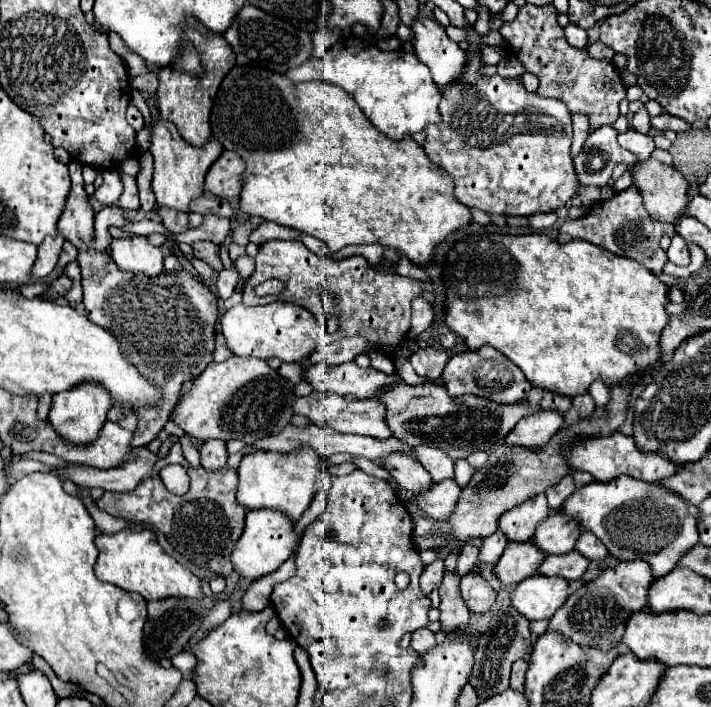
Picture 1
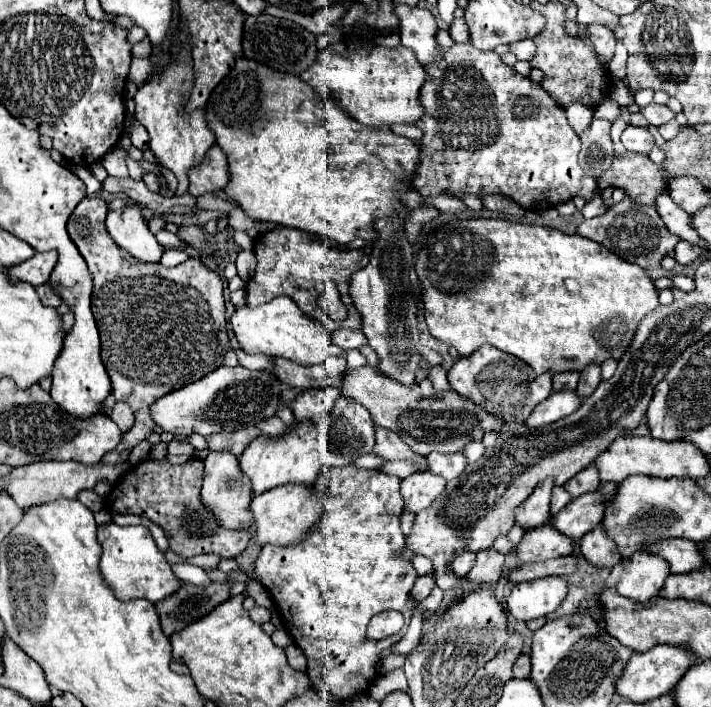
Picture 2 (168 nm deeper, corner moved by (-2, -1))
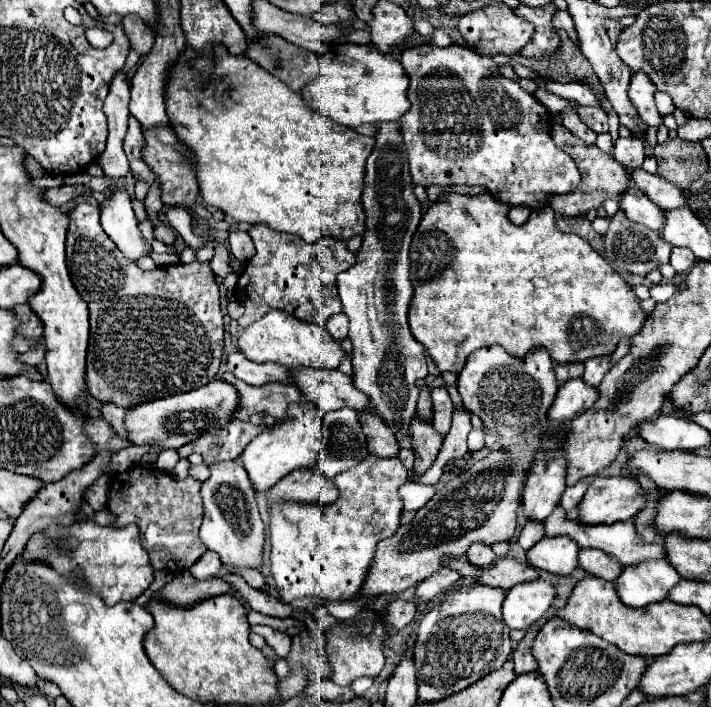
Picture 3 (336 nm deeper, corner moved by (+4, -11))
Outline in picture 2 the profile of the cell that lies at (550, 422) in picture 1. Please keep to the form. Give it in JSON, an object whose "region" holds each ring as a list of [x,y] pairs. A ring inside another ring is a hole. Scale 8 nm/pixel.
{"region":[[[559,391],[559,393],[551,393],[551,397],[547,397],[547,401],[539,403],[531,417],[527,417],[525,425],[527,427],[543,427],[549,423],[555,423],[563,417],[567,417],[569,413],[577,411],[581,405],[581,399],[577,397],[575,391]]]}

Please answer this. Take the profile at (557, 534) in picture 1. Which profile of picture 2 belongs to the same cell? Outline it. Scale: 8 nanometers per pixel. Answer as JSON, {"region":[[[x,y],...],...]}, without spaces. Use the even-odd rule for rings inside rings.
{"region":[[[601,483],[599,491],[585,493],[565,505],[557,515],[549,519],[553,529],[567,535],[573,541],[579,541],[585,533],[595,529],[601,523],[603,509],[611,495],[615,493],[617,483]]]}

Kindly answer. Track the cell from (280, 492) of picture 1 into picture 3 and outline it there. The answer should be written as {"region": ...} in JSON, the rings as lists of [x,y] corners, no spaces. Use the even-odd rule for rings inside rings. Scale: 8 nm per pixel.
{"region":[[[297,403],[297,407],[289,407],[289,415],[285,417],[285,421],[279,421],[273,427],[267,427],[261,435],[257,435],[241,453],[243,467],[247,469],[253,487],[257,491],[267,491],[287,473],[301,467],[315,467],[315,459],[323,445],[319,439],[321,425],[323,413],[317,411],[313,403],[307,403],[307,407],[303,407],[303,403]]]}

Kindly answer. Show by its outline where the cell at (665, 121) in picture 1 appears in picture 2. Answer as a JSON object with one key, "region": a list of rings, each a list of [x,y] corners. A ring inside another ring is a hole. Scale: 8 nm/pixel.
{"region":[[[655,103],[643,107],[641,113],[643,113],[645,119],[647,119],[651,125],[655,125],[655,127],[659,127],[659,125],[675,119],[675,113],[673,113],[671,109],[667,109],[665,105],[655,105]]]}

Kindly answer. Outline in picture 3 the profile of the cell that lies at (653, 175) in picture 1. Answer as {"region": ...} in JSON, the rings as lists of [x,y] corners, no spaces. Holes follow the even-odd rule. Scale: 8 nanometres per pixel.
{"region":[[[553,123],[551,125],[551,137],[553,141],[557,143],[557,147],[561,147],[579,167],[581,171],[581,183],[579,187],[575,187],[573,191],[565,193],[565,195],[553,195],[553,199],[549,201],[551,209],[557,213],[557,215],[563,215],[563,217],[577,217],[577,215],[585,215],[587,211],[591,209],[597,209],[601,207],[601,203],[605,199],[619,199],[627,189],[629,185],[629,175],[627,175],[627,169],[623,165],[619,165],[611,153],[603,153],[601,149],[597,149],[595,145],[589,147],[587,143],[581,143],[581,139],[577,139],[571,131],[567,131],[565,127]]]}

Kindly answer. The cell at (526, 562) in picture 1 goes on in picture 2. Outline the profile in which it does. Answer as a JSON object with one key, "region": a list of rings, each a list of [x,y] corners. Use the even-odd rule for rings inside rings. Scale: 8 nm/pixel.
{"region":[[[543,525],[539,529],[525,531],[515,553],[517,553],[519,565],[525,565],[525,563],[539,563],[539,561],[569,555],[573,553],[573,547],[575,543],[571,539],[555,531],[551,525]]]}

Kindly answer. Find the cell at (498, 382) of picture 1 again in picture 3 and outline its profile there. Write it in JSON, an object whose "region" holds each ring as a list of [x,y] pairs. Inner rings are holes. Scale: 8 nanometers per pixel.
{"region":[[[491,345],[469,355],[457,379],[463,405],[483,419],[483,425],[497,435],[511,439],[537,427],[547,415],[557,393],[555,365],[543,347],[529,351],[525,359],[507,355],[501,345]]]}

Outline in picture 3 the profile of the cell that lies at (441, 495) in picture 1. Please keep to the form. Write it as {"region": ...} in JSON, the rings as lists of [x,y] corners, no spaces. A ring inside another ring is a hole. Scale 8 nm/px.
{"region":[[[407,481],[405,485],[399,487],[399,497],[403,501],[405,511],[417,511],[417,509],[421,509],[433,497],[433,493],[435,493],[435,489],[431,485],[413,483],[413,481]]]}

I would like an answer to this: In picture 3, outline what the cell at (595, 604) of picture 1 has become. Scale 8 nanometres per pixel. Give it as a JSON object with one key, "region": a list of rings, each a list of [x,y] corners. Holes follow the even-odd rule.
{"region":[[[649,559],[623,569],[617,579],[617,593],[629,607],[647,607],[653,601],[667,599],[679,581],[681,575],[665,559]]]}

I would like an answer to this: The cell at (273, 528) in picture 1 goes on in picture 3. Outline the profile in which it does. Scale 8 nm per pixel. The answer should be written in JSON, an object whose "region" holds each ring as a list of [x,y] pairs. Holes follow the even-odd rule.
{"region":[[[315,467],[309,471],[293,471],[281,483],[267,491],[269,503],[299,501],[299,503],[333,503],[339,499],[339,489],[331,479],[325,479]]]}

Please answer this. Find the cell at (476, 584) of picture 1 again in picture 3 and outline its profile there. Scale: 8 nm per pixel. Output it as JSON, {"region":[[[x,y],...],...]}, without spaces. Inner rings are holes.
{"region":[[[473,543],[467,551],[467,559],[477,567],[489,567],[495,561],[495,553],[491,547],[485,547],[485,543]]]}

